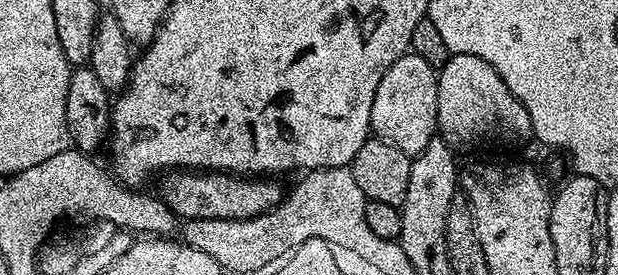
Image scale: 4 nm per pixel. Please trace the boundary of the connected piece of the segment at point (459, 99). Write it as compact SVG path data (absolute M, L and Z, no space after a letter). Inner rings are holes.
M456 54L438 72L437 134L451 150L476 147L486 141L520 143L533 138L528 111L490 62L471 54Z

